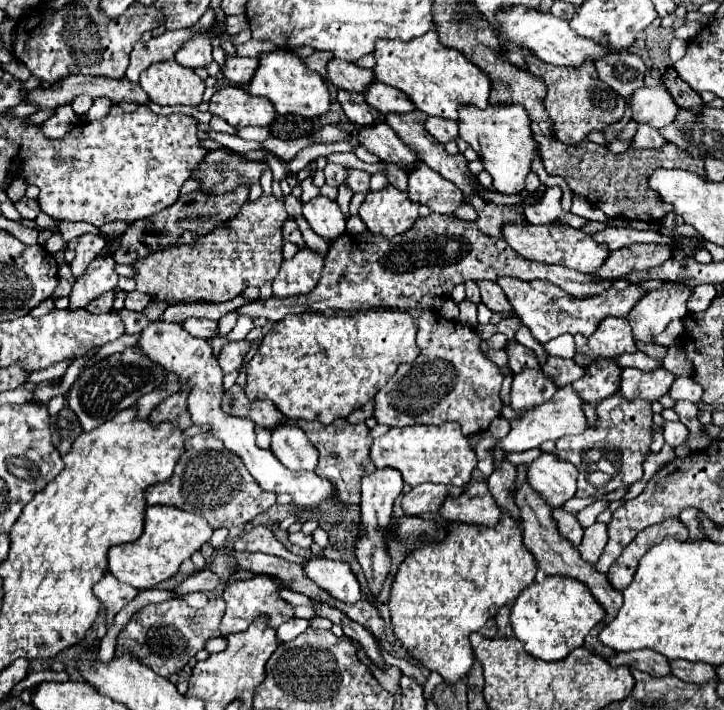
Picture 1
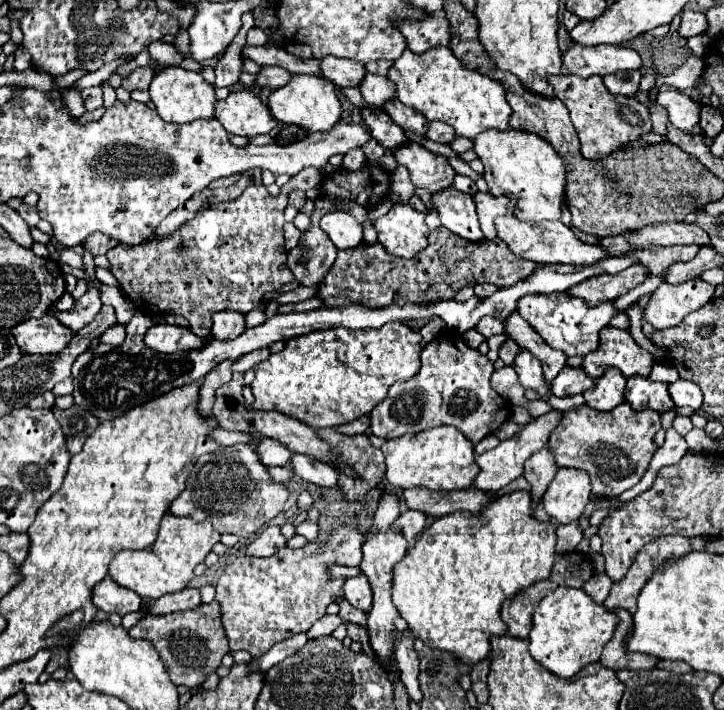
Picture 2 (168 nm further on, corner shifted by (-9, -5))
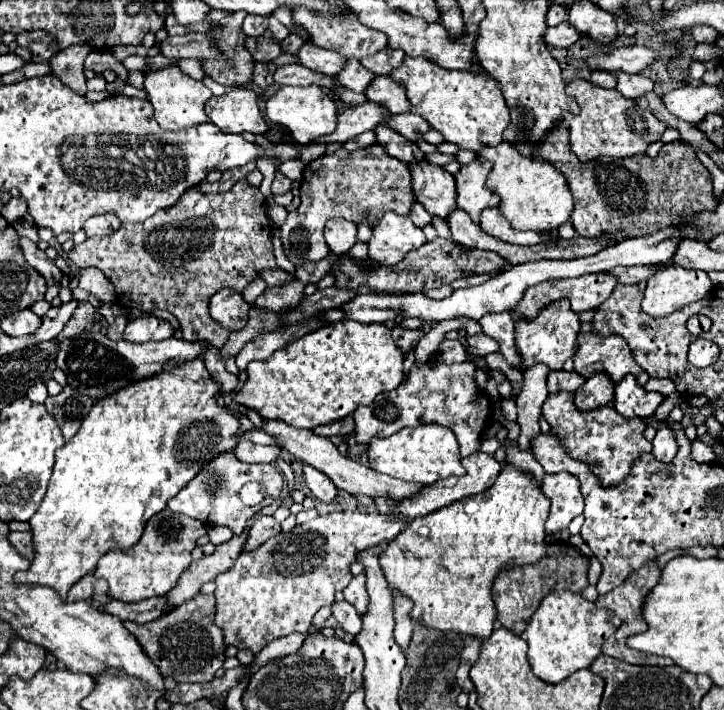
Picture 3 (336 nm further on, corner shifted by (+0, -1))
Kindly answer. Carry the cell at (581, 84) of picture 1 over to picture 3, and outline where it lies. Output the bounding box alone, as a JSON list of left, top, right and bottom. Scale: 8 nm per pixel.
[563,80,667,162]

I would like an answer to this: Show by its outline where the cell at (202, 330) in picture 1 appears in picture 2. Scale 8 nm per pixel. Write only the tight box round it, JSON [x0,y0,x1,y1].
[210,310,246,340]

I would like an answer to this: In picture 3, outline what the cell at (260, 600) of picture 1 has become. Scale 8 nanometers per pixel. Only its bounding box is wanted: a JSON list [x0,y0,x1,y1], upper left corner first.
[215,512,405,654]

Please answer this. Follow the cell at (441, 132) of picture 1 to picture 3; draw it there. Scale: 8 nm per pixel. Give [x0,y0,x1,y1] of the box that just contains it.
[385,112,431,142]

